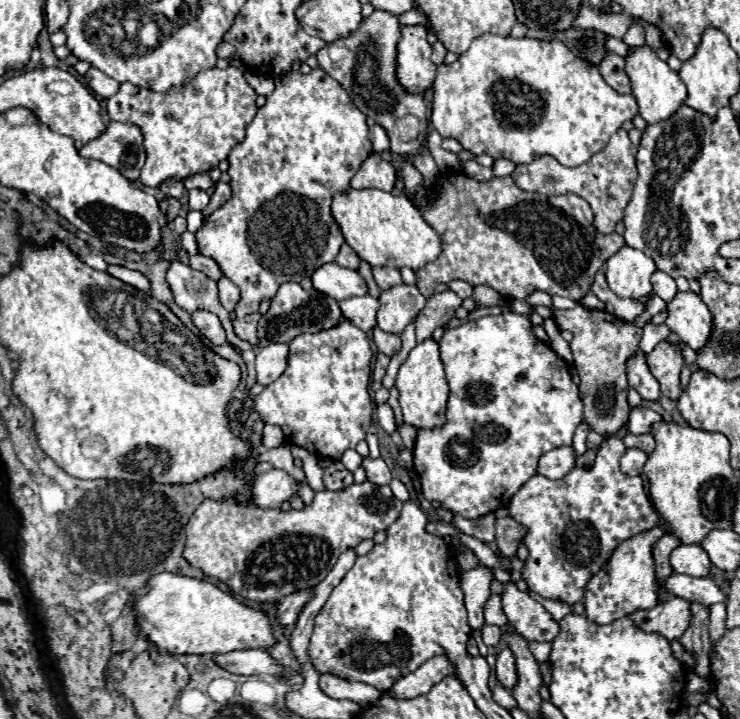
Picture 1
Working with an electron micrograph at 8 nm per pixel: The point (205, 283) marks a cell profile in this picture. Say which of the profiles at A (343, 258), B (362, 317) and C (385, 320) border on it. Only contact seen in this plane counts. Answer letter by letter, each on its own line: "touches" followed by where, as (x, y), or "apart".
A: apart
B: apart
C: apart

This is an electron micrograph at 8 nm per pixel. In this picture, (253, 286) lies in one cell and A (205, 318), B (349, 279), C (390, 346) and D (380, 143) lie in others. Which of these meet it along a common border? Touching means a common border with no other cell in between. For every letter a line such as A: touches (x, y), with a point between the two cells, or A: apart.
A: apart
B: touches (321, 265)
C: apart
D: touches (370, 140)

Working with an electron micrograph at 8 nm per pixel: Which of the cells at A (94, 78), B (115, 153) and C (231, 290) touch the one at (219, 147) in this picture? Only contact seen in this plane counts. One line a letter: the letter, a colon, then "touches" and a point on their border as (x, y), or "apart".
A: touches (115, 92)
B: touches (143, 141)
C: apart

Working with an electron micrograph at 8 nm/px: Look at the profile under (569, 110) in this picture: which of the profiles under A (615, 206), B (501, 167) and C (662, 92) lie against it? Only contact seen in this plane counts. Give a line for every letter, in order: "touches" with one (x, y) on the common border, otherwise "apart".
A: touches (568, 165)
B: touches (507, 159)
C: touches (636, 102)

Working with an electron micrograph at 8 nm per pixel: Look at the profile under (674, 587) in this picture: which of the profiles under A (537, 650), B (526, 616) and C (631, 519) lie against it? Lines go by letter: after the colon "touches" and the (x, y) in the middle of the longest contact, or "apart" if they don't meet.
A: apart
B: apart
C: apart

